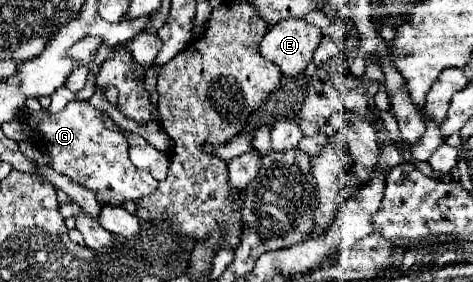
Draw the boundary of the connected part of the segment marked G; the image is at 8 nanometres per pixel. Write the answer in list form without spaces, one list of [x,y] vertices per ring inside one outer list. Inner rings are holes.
[[[71,100],[57,114],[47,114],[47,110],[31,112],[27,108],[21,108],[17,116],[21,120],[35,118],[39,128],[37,140],[49,154],[51,168],[67,176],[71,182],[101,196],[103,204],[123,208],[129,200],[141,200],[157,190],[157,180],[149,172],[143,172],[131,164],[127,154],[127,136],[121,130],[105,128],[105,110],[91,106],[87,100]]]

